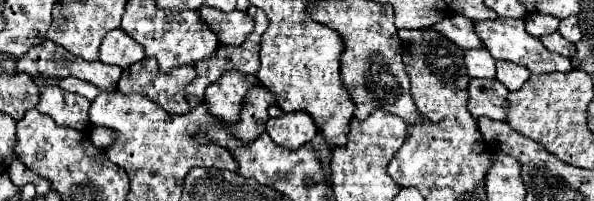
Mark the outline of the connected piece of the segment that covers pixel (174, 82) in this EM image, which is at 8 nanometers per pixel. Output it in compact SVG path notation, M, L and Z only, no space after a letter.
M146 58L122 72L118 92L142 94L170 114L186 114L190 110L190 104L184 92L194 76L196 70L192 66L180 66L168 74L162 74L156 60Z

